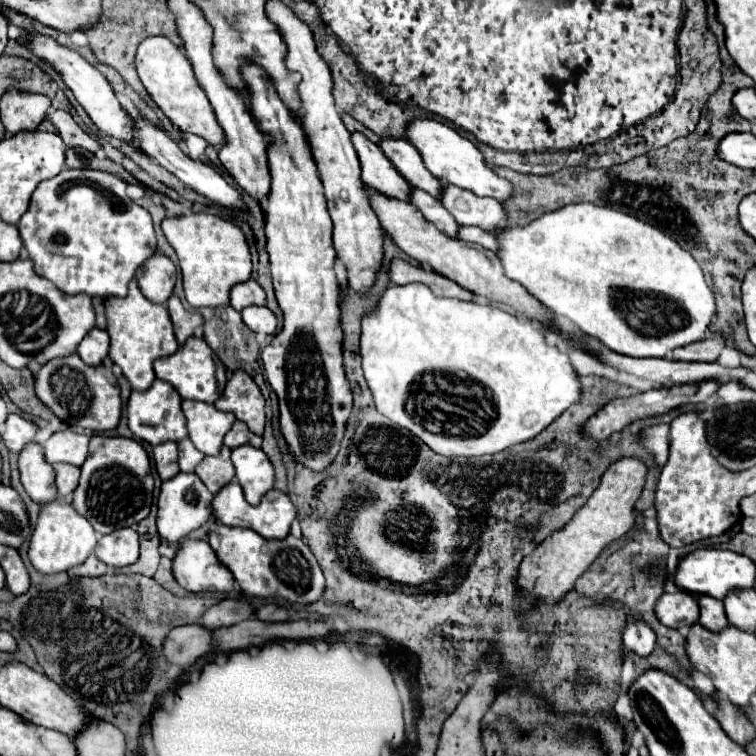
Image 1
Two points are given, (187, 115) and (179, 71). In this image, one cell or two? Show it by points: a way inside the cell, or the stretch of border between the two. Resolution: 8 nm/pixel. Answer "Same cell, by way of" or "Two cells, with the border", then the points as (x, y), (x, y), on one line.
Same cell, by way of (188, 103)

